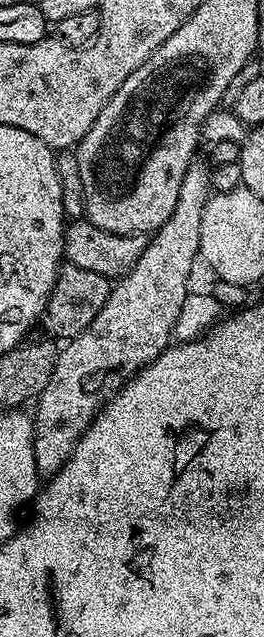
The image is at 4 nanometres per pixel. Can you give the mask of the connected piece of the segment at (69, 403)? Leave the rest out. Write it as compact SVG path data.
M195 158L192 161L188 166L188 174L184 174L184 182L180 182L180 198L176 198L176 210L172 210L172 218L168 218L168 222L164 222L164 226L160 226L147 239L132 270L117 277L108 294L108 302L104 302L100 314L92 318L92 326L65 341L64 347L59 351L56 370L52 370L48 386L44 386L32 408L34 453L39 477L55 476L73 454L76 442L96 419L98 411L118 394L130 377L136 376L141 368L148 366L164 349L171 347L180 306L184 306L184 298L192 290L190 275L194 272L194 260L196 264L200 256L200 222L204 222L204 206L212 195L209 171L211 169L205 159Z

